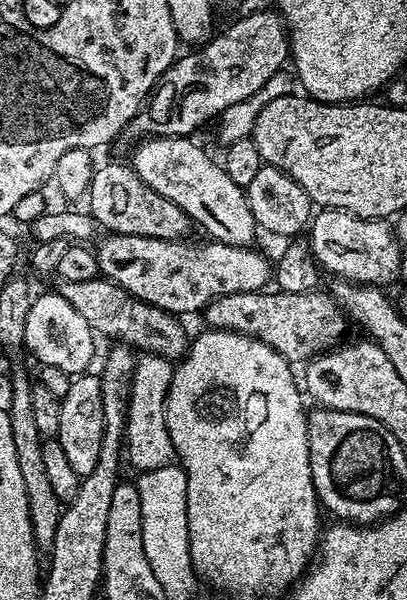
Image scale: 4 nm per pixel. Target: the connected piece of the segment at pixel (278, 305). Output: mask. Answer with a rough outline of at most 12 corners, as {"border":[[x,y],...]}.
{"border":[[244,291],[212,328],[253,334],[294,362],[344,330],[323,293]]}

